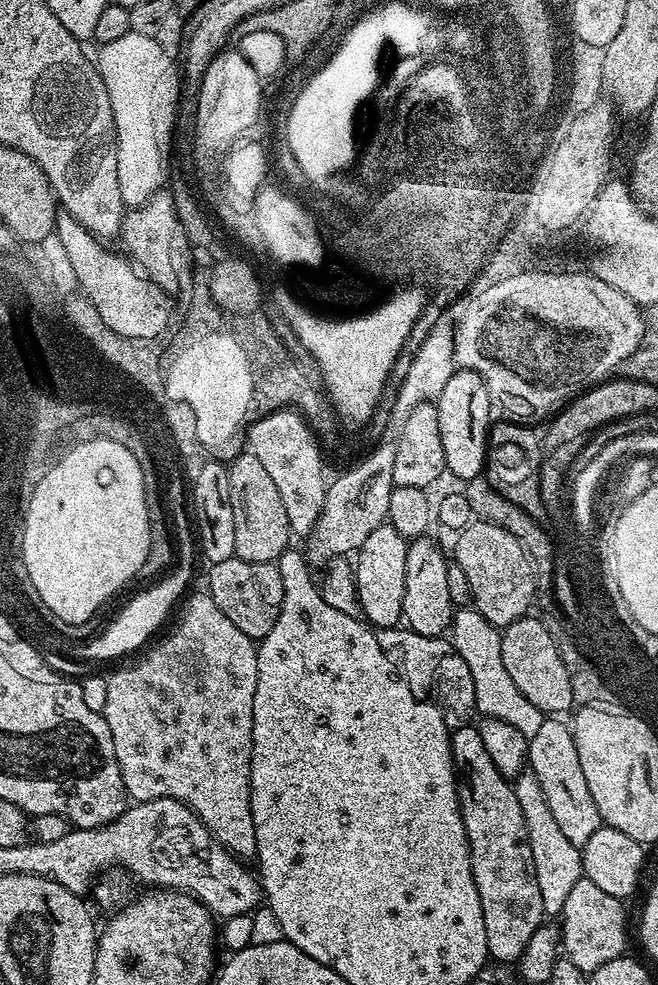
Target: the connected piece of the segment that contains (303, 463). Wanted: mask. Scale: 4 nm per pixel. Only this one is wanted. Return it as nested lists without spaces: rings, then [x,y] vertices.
[[[280,409],[263,416],[248,428],[247,449],[269,473],[282,499],[288,516],[291,533],[306,536],[311,532],[324,505],[325,490],[328,485],[326,464],[322,450],[316,442],[313,429],[307,423],[296,420],[297,411]]]

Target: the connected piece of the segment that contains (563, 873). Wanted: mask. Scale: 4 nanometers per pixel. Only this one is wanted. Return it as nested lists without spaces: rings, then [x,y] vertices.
[[[525,770],[515,777],[514,787],[518,806],[522,806],[522,818],[526,822],[530,854],[534,858],[534,874],[538,878],[538,890],[542,894],[542,906],[545,913],[563,913],[566,897],[578,882],[584,871],[581,849],[566,834],[562,834],[554,813],[546,803],[546,794],[542,794],[542,786],[531,770]]]

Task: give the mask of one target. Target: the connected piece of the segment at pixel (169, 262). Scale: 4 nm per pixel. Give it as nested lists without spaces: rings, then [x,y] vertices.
[[[158,196],[156,204],[140,210],[140,214],[125,213],[121,228],[121,241],[127,249],[127,255],[137,267],[155,284],[173,297],[176,292],[192,286],[192,248],[186,248],[184,236],[174,222],[172,206],[168,196]]]

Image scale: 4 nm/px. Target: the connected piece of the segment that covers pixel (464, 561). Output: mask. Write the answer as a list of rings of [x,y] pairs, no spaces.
[[[473,519],[457,531],[454,563],[462,566],[470,582],[471,607],[480,611],[486,622],[501,630],[529,615],[533,597],[532,561],[514,534],[490,521]]]

